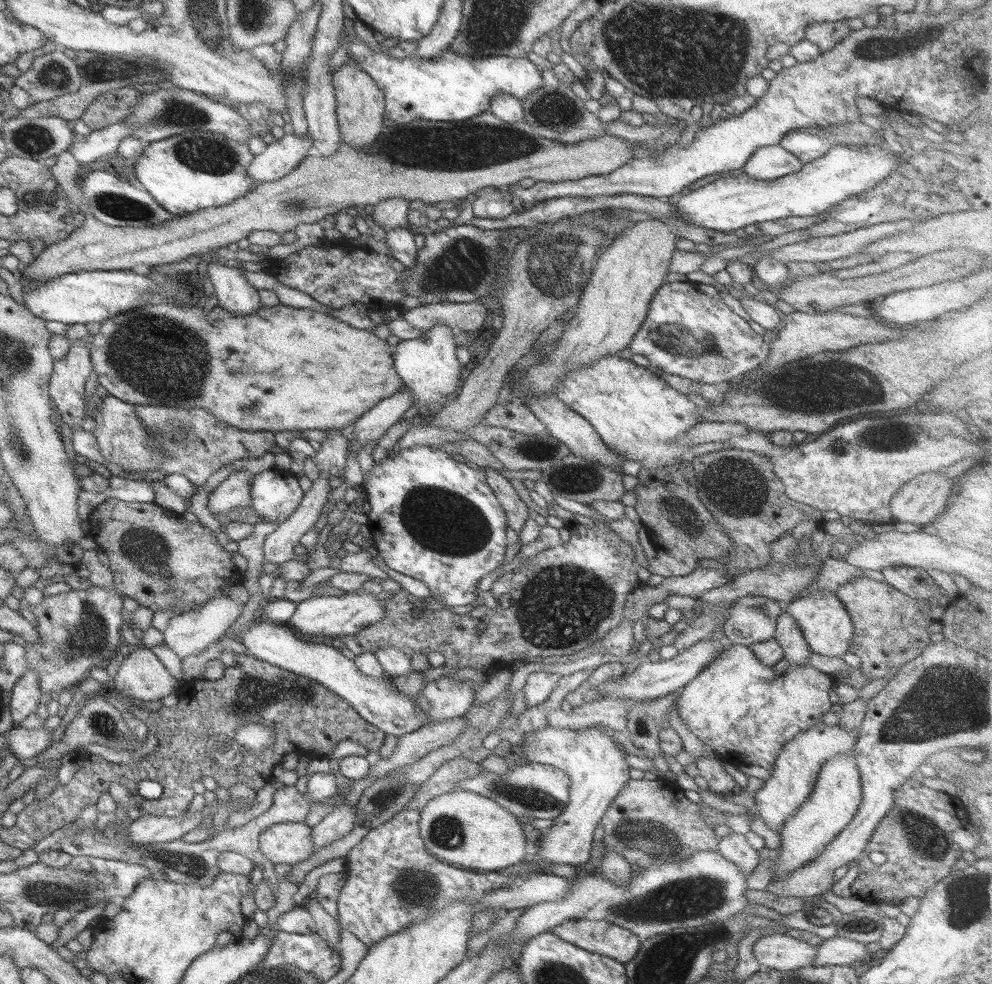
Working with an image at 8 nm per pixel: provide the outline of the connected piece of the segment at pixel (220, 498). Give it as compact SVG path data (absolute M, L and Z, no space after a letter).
M235 472L229 474L229 476L227 476L227 478L217 486L217 488L213 489L208 494L206 503L208 510L212 514L223 514L231 508L247 507L250 503L249 482L251 482L251 478L253 478L253 476L249 475L248 472Z

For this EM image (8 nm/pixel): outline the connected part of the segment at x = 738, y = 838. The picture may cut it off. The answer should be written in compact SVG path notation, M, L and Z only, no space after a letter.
M730 832L728 836L717 838L716 852L735 865L745 878L758 865L758 852L749 846L743 835L735 832Z

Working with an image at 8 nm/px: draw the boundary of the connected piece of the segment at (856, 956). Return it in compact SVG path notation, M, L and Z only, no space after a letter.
M839 935L821 941L816 948L811 967L853 966L865 962L875 953L867 945Z

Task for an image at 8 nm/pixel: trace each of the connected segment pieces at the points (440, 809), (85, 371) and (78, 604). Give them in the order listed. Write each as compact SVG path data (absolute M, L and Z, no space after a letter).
M457 788L427 801L419 811L418 832L429 856L465 870L491 872L513 866L527 852L524 830L515 816L493 800Z
M85 340L70 342L67 355L53 361L48 381L48 396L67 428L81 427L86 407L83 386L92 375L89 352Z
M93 584L87 590L73 590L42 598L35 606L28 606L29 612L35 618L37 634L40 640L36 644L23 643L26 660L26 670L33 671L38 678L38 687L43 694L51 694L53 690L60 692L75 688L80 681L88 676L89 670L95 667L105 667L117 652L122 652L123 638L119 633L124 626L120 615L123 608L119 593L104 590Z

